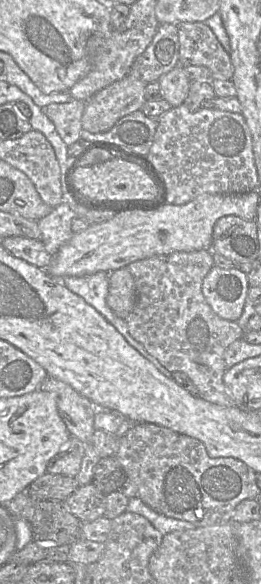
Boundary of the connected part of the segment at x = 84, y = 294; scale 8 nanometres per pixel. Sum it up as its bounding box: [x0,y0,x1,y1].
[63,271,172,379]

